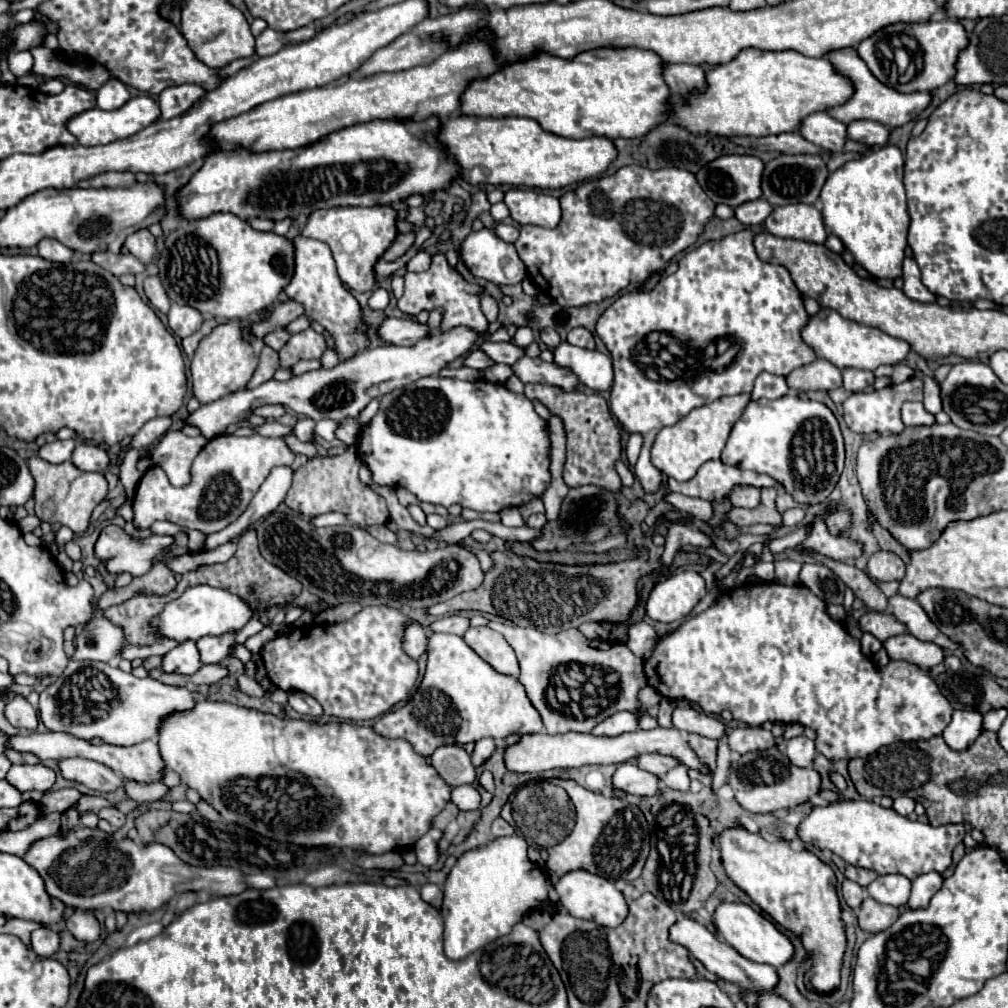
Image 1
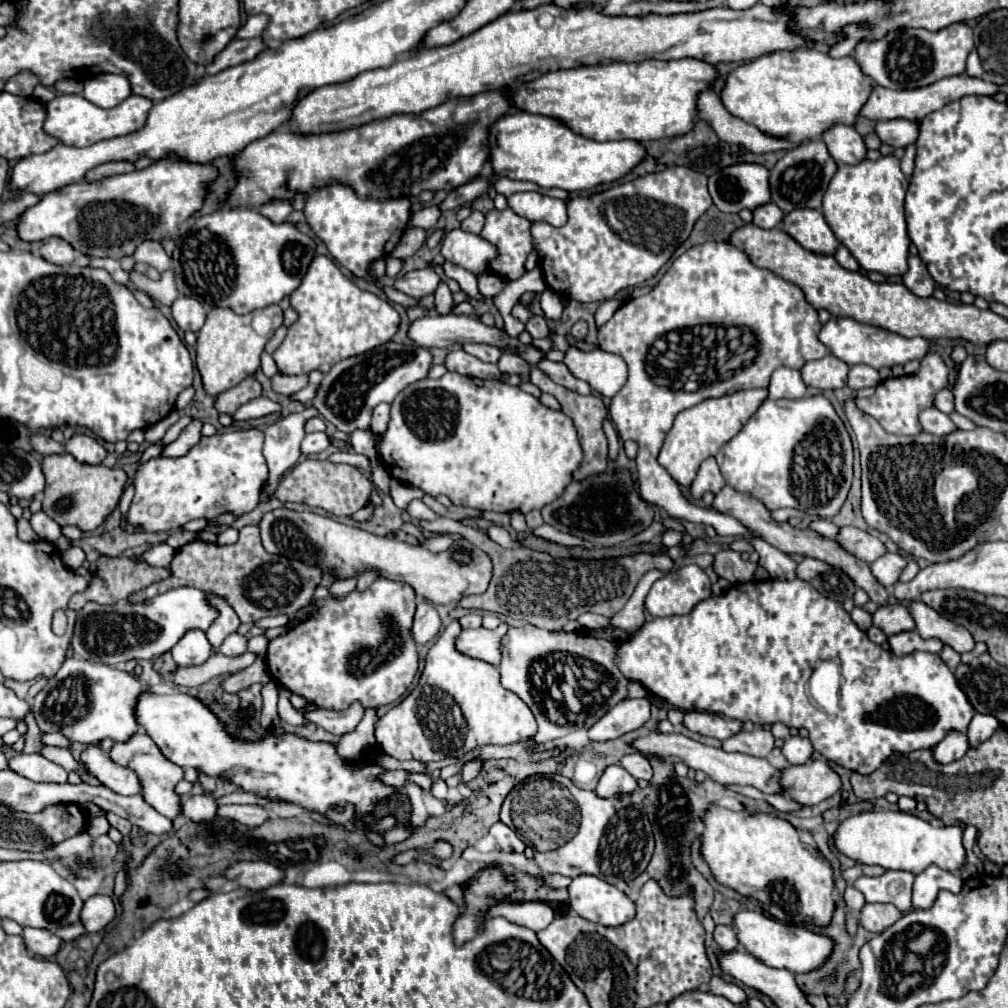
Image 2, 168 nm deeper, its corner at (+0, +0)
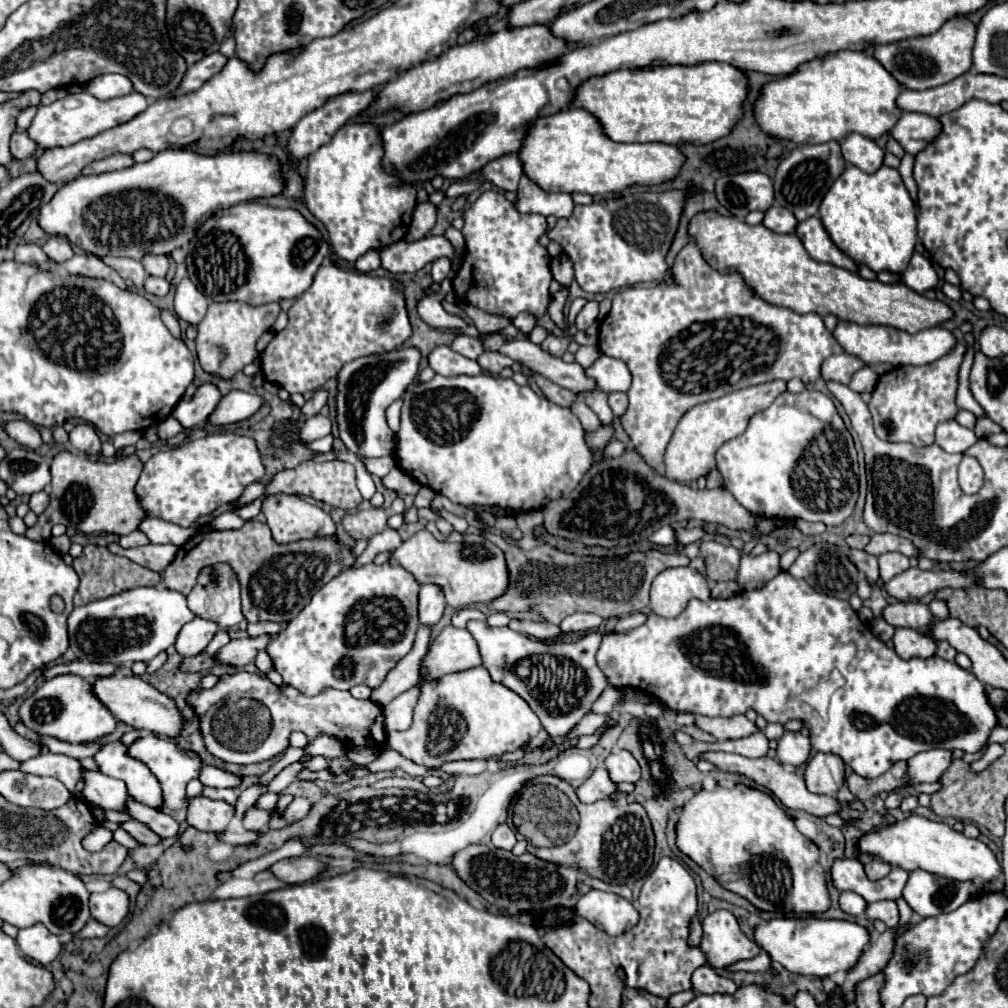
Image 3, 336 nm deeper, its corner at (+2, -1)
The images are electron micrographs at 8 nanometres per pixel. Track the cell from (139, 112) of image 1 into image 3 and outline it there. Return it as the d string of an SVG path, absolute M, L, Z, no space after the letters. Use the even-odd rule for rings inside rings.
M88 91L70 93L64 99L58 99L46 107L40 107L36 117L32 119L32 125L28 127L28 137L40 147L40 149L52 149L52 147L68 147L72 143L78 143L80 139L88 139L92 135L98 135L100 131L112 129L116 125L122 125L130 119L134 119L138 113L142 113L148 107L148 101L144 95L132 91L124 97L116 97L110 101L100 101Z

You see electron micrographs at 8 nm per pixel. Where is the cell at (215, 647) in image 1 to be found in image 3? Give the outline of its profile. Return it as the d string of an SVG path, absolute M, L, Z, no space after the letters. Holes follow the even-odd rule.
M216 563L216 565L202 567L198 573L198 579L196 579L196 585L188 593L186 601L188 601L188 607L192 613L196 613L204 619L212 619L224 629L238 625L244 619L242 607L240 607L240 581L238 581L234 569L230 567L230 563Z

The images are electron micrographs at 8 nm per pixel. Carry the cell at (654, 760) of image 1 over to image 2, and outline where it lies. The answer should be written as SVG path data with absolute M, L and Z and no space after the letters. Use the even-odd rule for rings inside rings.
M638 752L624 756L620 764L622 764L634 778L638 778L638 780L650 780L652 774L654 774L652 764L650 764L642 754L638 754Z

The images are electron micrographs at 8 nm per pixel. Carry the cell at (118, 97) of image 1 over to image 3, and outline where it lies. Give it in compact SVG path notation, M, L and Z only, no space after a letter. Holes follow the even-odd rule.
M110 73L110 75L98 75L96 79L86 83L86 91L90 95L94 95L96 99L114 99L114 97L122 97L134 91L134 85L128 77L118 75L118 73Z

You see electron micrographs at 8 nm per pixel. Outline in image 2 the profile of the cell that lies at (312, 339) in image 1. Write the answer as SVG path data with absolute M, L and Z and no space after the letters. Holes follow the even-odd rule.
M316 254L312 258L308 272L302 278L302 284L290 294L290 306L298 312L300 318L288 328L288 336L284 338L280 348L274 352L274 360L278 364L278 370L288 376L308 374L312 370L326 372L334 364L338 364L350 356L358 356L358 354L364 354L366 350L382 346L396 334L398 322L400 322L398 312L386 300L380 300L376 294L364 292L358 286L354 290L352 282L340 272L340 268L334 264L334 260L328 256L322 256L322 254Z

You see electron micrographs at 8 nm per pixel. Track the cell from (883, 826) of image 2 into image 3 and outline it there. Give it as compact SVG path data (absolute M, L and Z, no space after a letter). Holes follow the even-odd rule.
M910 815L904 821L898 821L890 827L868 833L858 843L862 853L878 855L890 865L898 865L906 871L924 869L934 875L944 875L956 881L994 881L1002 873L1002 865L996 859L994 851L980 839L968 839L962 833L954 831L946 823L934 823L920 815Z

